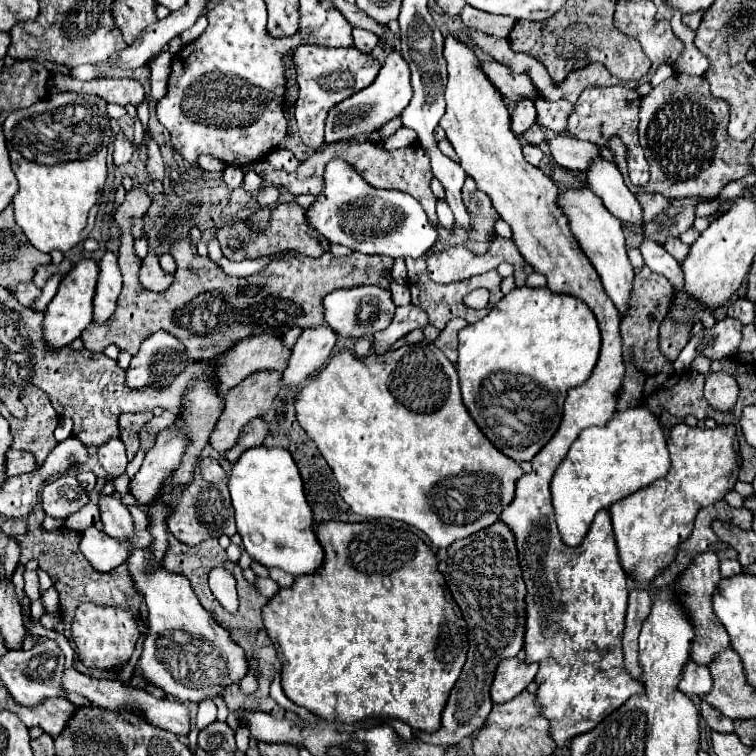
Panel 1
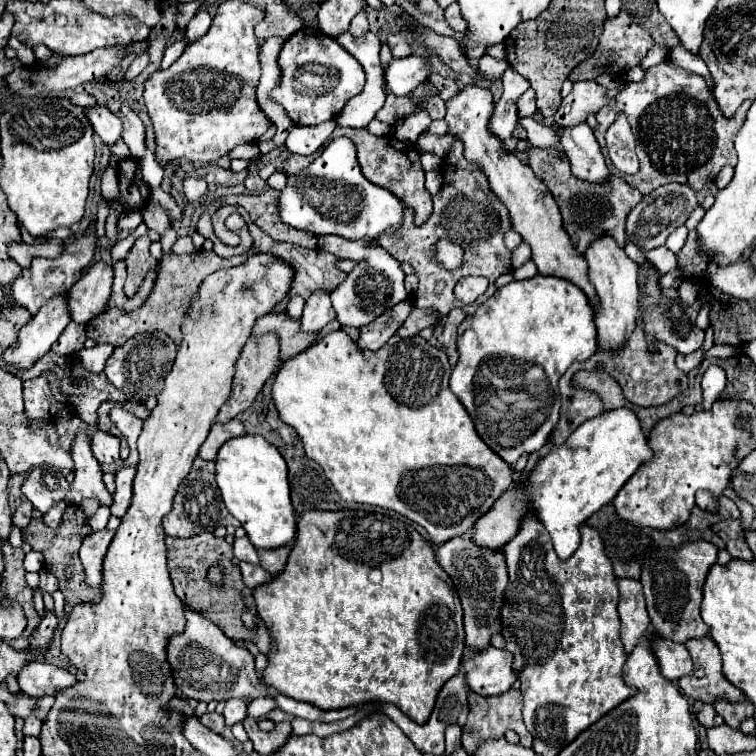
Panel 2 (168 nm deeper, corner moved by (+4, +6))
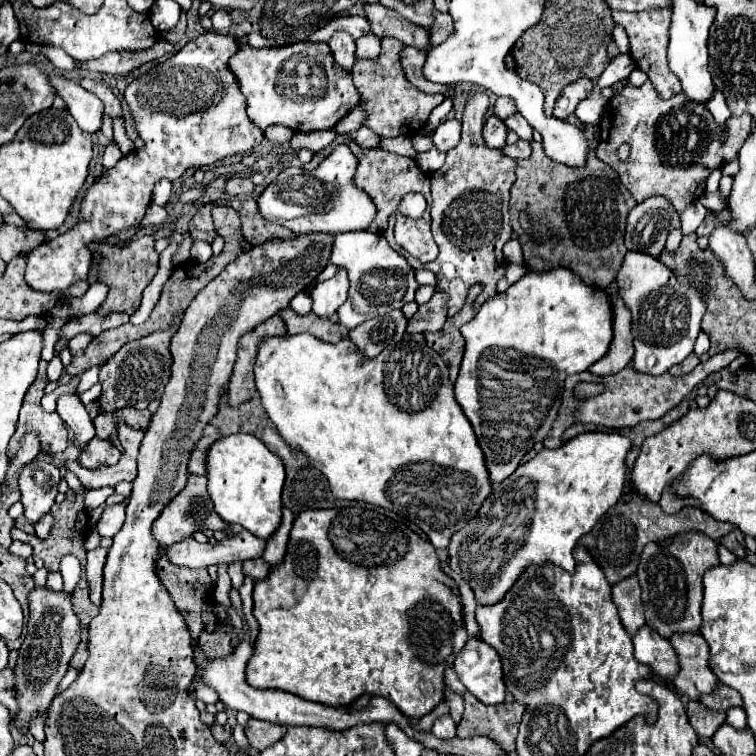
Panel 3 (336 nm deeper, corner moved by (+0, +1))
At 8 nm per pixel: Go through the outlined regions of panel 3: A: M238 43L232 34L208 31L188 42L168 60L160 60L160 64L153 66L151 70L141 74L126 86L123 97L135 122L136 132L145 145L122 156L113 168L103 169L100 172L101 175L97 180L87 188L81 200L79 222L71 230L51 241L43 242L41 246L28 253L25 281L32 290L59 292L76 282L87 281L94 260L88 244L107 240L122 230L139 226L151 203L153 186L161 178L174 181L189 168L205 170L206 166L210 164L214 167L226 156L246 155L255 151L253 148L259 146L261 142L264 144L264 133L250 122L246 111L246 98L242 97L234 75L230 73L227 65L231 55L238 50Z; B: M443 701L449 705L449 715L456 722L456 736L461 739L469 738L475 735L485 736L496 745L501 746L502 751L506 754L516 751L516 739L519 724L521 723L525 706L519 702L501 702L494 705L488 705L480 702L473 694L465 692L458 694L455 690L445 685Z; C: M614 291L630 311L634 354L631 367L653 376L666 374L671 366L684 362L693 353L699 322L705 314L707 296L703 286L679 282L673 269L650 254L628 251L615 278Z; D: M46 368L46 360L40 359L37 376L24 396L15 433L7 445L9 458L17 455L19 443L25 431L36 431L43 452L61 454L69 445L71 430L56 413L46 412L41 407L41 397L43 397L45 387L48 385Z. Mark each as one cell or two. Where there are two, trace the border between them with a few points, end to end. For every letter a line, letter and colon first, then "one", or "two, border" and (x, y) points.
A: one
B: two, border (462, 694), (463, 711), (457, 723)
C: one
D: one

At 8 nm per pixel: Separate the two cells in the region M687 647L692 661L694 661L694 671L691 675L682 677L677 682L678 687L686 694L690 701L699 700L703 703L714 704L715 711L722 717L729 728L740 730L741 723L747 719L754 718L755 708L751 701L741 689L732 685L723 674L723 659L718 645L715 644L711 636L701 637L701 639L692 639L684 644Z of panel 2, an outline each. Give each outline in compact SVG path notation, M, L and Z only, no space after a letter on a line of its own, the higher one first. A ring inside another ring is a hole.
M711 636L692 639L684 645L694 661L693 673L677 682L678 687L686 694L686 698L707 704L719 701L729 703L748 701L741 689L732 685L723 674L721 652Z
M719 701L714 704L715 711L722 717L725 724L729 728L740 730L741 723L747 719L754 718L755 708L751 701L729 703L727 701Z

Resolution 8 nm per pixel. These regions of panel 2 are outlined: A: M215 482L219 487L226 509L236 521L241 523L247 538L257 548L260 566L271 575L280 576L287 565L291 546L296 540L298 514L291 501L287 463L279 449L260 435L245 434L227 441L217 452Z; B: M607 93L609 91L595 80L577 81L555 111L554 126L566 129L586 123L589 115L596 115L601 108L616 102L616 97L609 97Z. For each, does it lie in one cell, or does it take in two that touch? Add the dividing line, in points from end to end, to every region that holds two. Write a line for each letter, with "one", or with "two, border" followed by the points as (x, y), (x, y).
A: two, border (290, 547), (260, 548), (258, 550)
B: one

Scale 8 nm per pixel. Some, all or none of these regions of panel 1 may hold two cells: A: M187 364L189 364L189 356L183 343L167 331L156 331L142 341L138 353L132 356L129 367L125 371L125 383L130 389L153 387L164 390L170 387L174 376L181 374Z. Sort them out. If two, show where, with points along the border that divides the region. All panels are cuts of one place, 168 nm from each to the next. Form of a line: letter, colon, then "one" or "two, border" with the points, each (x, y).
A: one

